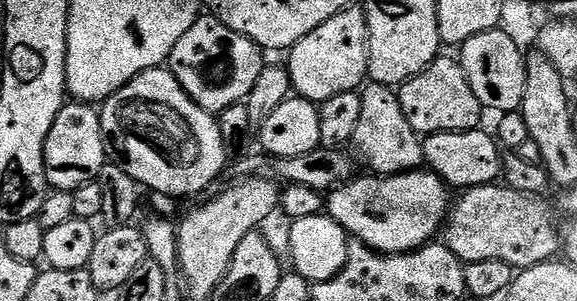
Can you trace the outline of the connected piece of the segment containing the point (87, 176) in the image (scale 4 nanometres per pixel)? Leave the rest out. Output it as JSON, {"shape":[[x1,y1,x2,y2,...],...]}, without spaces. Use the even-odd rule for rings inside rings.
{"shape":[[82,102,64,103,57,114,49,138,45,138,45,174,54,191,74,194,81,186,98,181,104,164,108,163,99,114,98,107]]}

